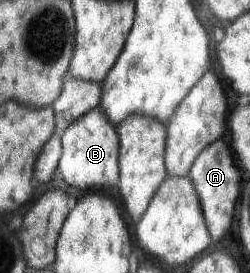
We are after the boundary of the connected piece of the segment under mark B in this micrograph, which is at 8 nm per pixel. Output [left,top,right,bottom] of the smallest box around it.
[57,105,119,191]

